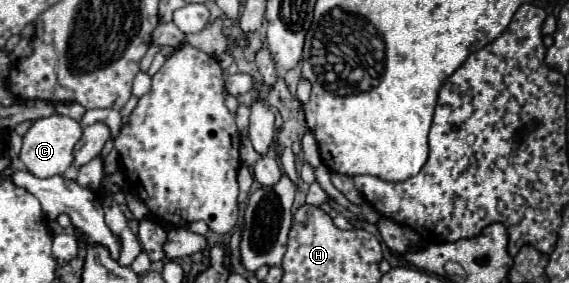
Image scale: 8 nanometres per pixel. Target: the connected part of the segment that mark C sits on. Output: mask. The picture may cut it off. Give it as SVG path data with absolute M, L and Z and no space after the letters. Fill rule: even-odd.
M50 115L34 121L34 125L24 135L24 145L20 151L20 161L36 177L62 175L68 167L74 165L74 145L82 137L82 127L78 121L62 115Z

